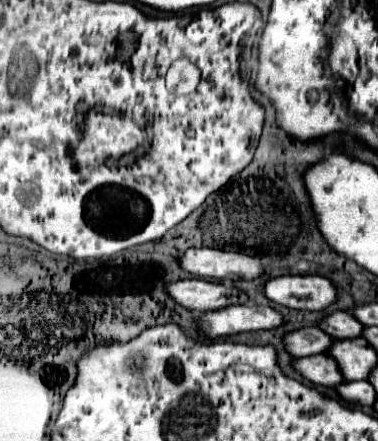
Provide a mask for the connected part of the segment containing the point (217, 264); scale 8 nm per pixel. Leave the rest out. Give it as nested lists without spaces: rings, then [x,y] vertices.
[[[208,247],[188,249],[178,263],[186,273],[192,273],[202,279],[254,279],[262,275],[262,265],[242,253],[228,253]]]

